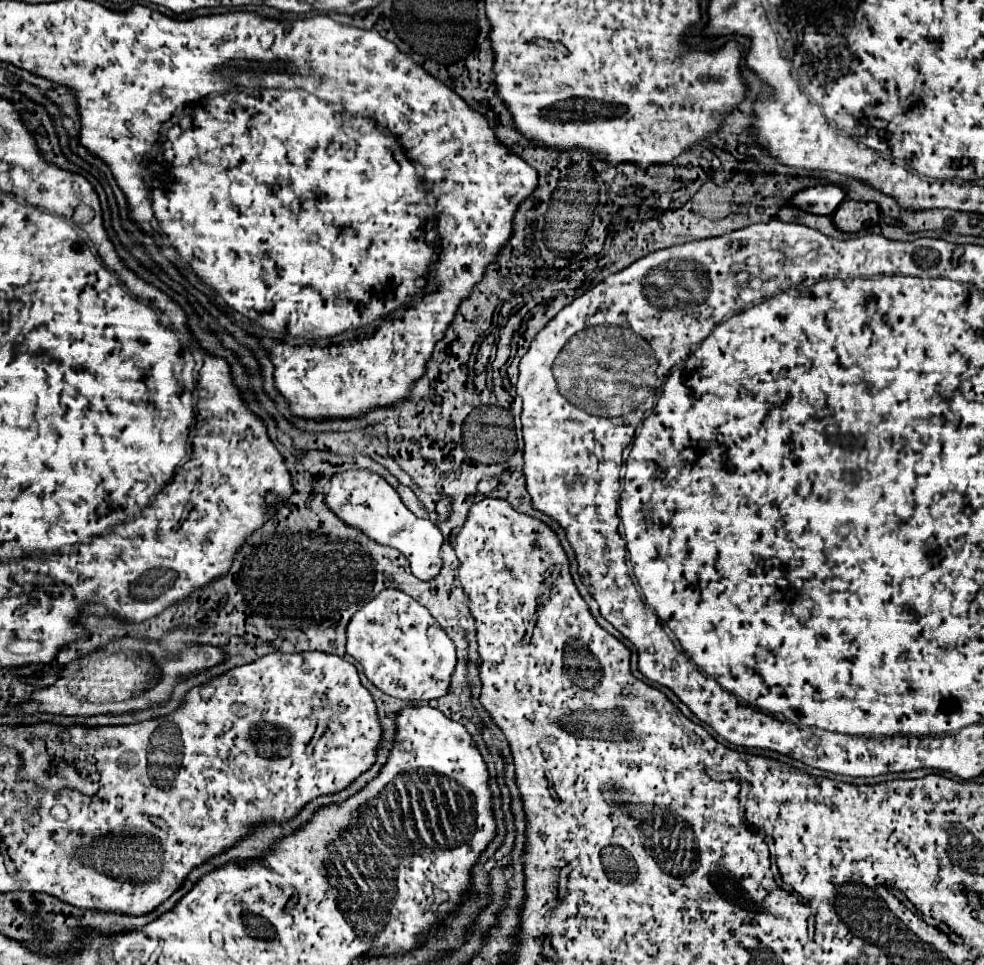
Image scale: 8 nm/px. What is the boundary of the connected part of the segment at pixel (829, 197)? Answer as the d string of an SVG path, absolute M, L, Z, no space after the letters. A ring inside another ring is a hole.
M830 183L830 185L818 185L796 193L792 197L792 205L798 205L802 211L810 211L818 215L832 215L844 197L846 197L844 187Z

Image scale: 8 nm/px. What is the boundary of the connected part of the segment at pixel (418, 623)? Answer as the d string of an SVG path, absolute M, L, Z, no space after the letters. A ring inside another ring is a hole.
M384 589L370 603L366 603L348 623L346 652L364 669L364 675L386 695L408 701L438 699L448 691L450 675L456 667L456 649L444 629L434 621L426 607L402 593L400 589Z

